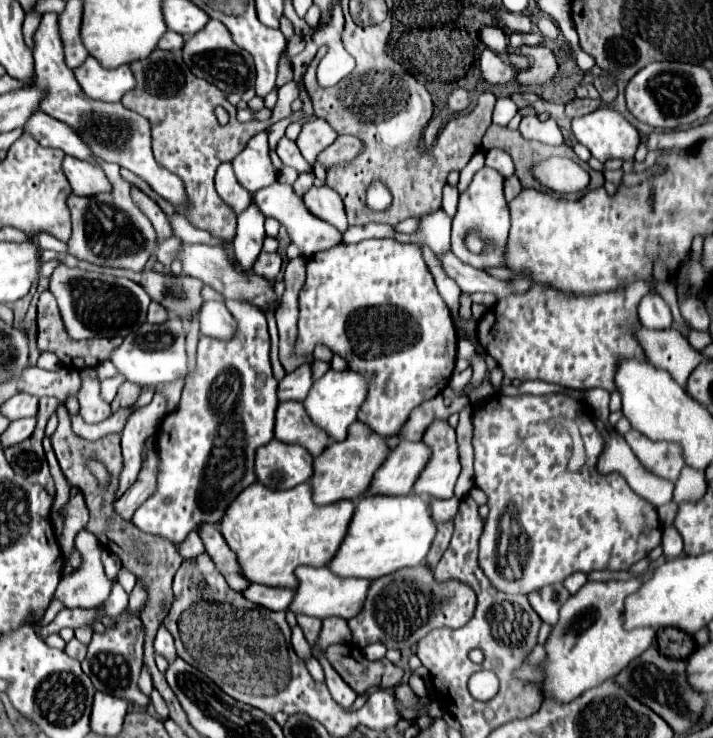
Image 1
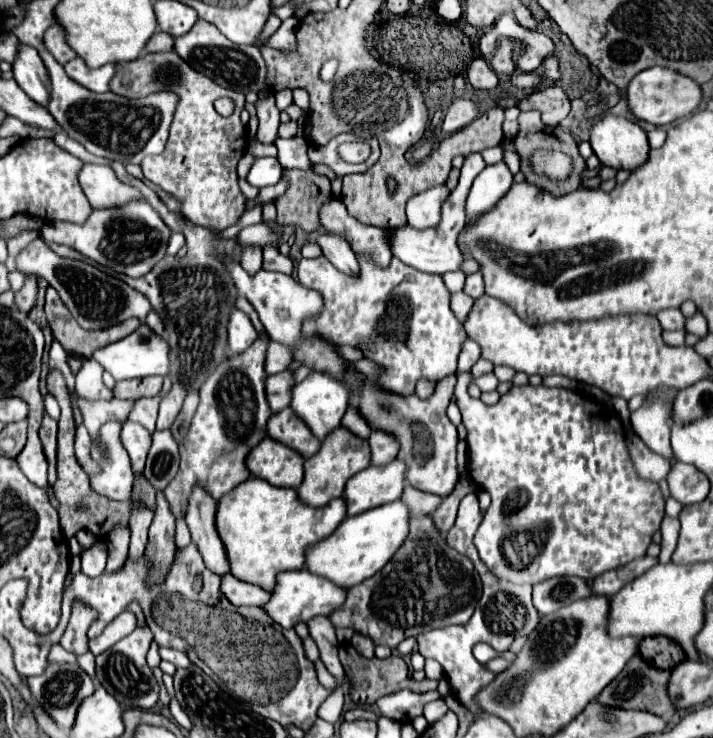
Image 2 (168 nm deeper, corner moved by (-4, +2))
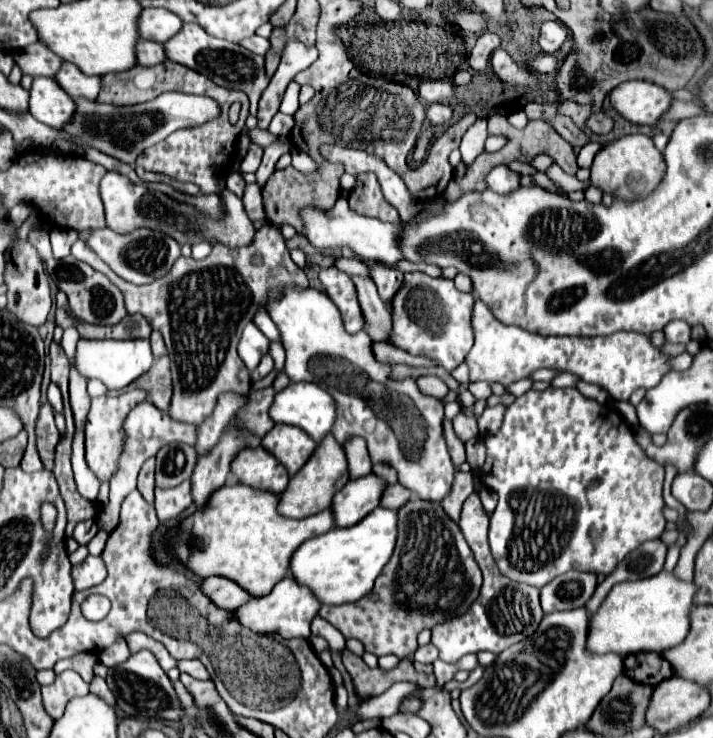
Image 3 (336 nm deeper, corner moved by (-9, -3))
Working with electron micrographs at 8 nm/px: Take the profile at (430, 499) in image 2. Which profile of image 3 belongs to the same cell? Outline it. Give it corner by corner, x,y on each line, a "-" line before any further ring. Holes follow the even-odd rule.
389,483
389,485
385,485
385,489
383,489
383,495
381,495
381,507
387,507
387,509
393,509
393,511
397,511
405,501
409,501
411,499
411,493
409,493
409,489
405,489
403,485
399,485
399,483

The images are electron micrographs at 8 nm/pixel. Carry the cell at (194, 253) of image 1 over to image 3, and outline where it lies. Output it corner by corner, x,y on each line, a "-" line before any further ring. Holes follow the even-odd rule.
271,289
269,293
269,315
281,331
283,347
287,353
285,373
291,381
313,381
321,385
337,405
337,417
331,427
333,437
345,445
353,437
363,437
373,463
389,463
399,473
399,483
405,485
411,493
419,495
425,501
441,501
453,483
453,463
447,453
443,437
443,401
425,395
419,391
415,379
407,377
401,381
391,379
391,365
379,363
371,349
371,337
365,331
347,333
343,327
341,311
327,297
327,293
317,289

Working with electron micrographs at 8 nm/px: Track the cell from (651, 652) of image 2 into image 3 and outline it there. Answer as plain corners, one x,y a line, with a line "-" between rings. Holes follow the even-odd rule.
633,653
623,661
623,675
637,683
655,687
673,677
673,669
665,659
661,659
659,653

